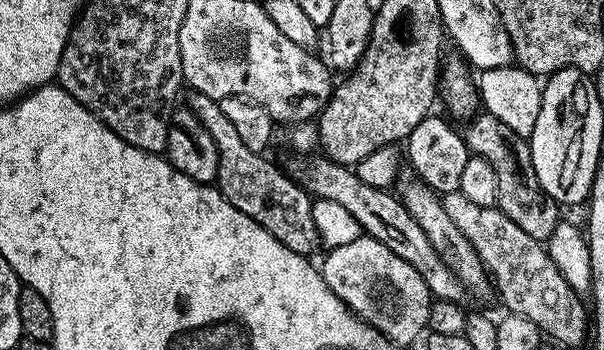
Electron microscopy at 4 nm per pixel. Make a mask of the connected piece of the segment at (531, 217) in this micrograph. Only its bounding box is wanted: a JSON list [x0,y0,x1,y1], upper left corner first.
[463,112,562,240]

